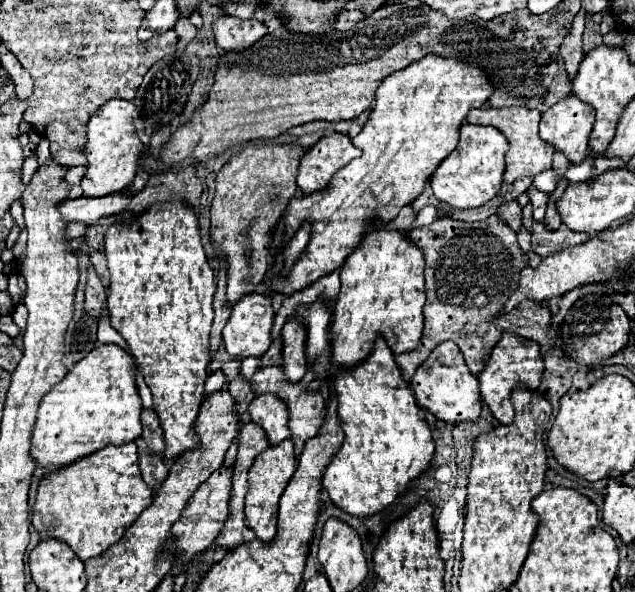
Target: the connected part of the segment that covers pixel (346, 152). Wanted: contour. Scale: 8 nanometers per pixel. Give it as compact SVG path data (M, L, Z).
M333 133L329 137L323 137L301 157L297 185L305 195L325 189L333 173L337 173L357 157L361 157L361 149L353 147L347 135Z

